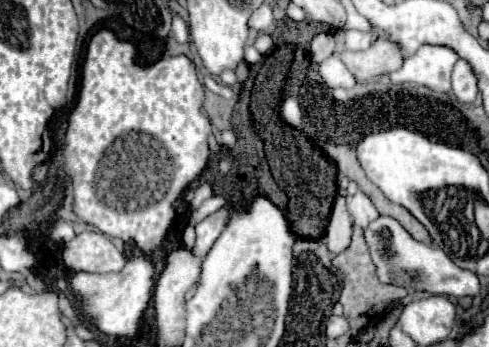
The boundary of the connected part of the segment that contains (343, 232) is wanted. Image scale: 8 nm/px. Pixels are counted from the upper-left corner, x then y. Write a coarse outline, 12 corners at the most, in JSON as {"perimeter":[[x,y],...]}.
{"perimeter":[[337,196],[325,242],[331,254],[349,246],[351,216]]}

